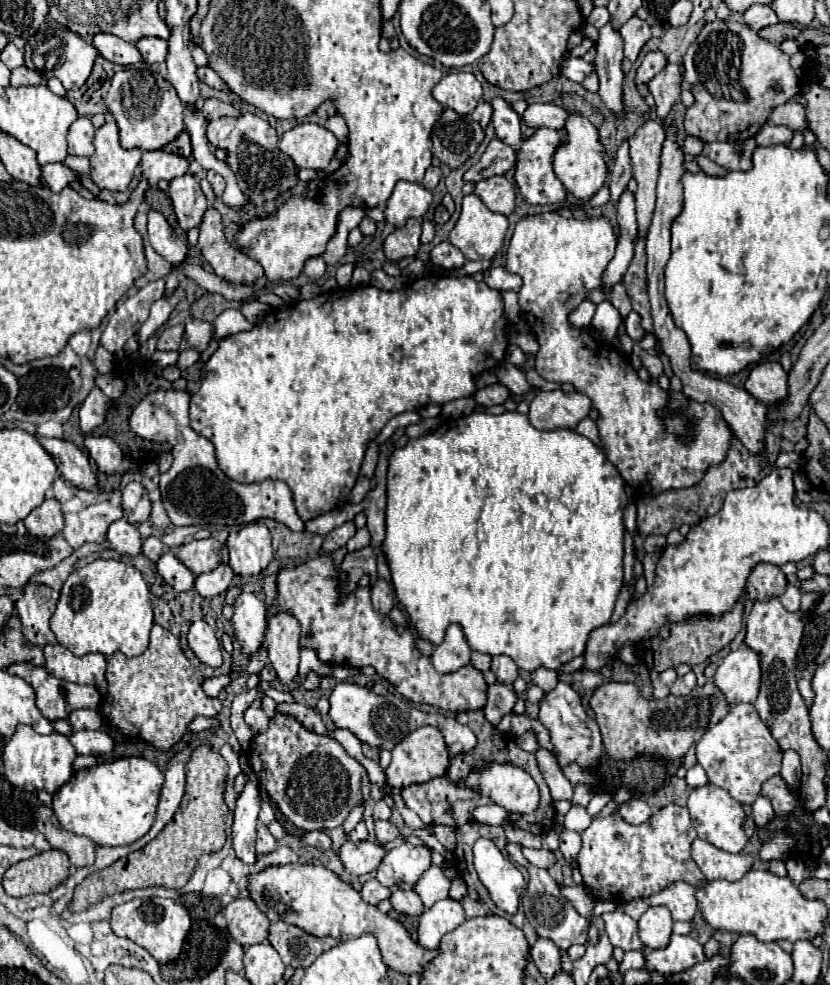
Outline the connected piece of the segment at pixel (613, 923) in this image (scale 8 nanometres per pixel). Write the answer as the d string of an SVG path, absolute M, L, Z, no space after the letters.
M617 909L613 913L605 913L603 921L613 947L621 947L623 951L645 951L645 945L637 935L637 921L633 921L629 915L619 913Z

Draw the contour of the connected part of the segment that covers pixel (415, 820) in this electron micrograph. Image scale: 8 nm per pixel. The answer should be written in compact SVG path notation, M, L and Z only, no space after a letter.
M391 787L391 797L395 799L395 803L397 803L397 811L401 813L403 821L405 821L405 825L407 825L409 829L423 829L423 827L425 827L425 823L417 817L417 813L413 813L411 809L405 807L403 799L399 797L399 789L393 789L393 787Z

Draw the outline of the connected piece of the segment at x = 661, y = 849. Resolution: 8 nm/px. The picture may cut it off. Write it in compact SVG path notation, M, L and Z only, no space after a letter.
M667 805L641 825L621 821L617 813L601 815L581 833L581 839L583 845L577 863L583 883L595 899L623 905L633 899L651 897L673 881L687 881L691 885L701 885L703 881L701 871L691 859L691 843L697 839L697 833L691 825L687 807Z

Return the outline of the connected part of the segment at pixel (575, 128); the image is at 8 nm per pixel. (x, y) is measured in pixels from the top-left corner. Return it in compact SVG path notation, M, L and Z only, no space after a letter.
M569 111L569 117L565 119L565 137L563 143L553 153L553 167L559 181L565 185L569 193L573 193L579 199L591 199L603 185L607 177L607 165L605 165L605 153L603 145L599 141L599 131L577 111Z

